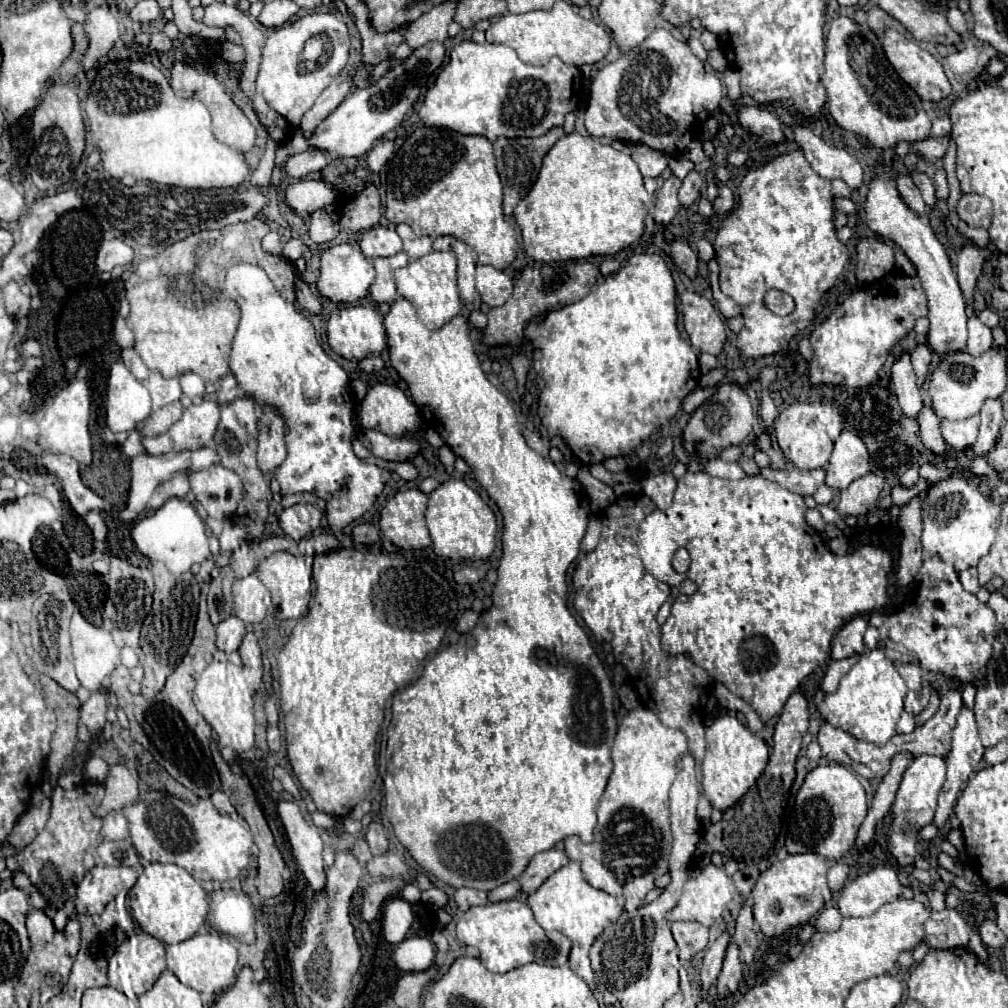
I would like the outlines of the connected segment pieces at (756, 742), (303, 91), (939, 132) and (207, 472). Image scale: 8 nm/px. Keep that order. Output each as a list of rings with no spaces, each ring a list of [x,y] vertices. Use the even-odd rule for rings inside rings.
[[[730,714],[718,716],[712,722],[712,726],[706,728],[706,742],[708,746],[706,746],[706,756],[702,762],[704,794],[716,810],[724,812],[732,804],[736,804],[762,776],[770,758],[770,750],[760,736],[752,734],[746,726],[742,726]]]
[[[316,12],[302,16],[298,20],[292,20],[280,28],[276,28],[268,38],[266,46],[262,50],[262,64],[256,80],[258,92],[264,96],[270,108],[274,108],[278,114],[282,114],[286,120],[302,120],[304,112],[312,108],[316,98],[328,88],[330,78],[338,76],[342,68],[348,62],[350,52],[350,36],[346,24],[330,12]],[[310,38],[322,40],[322,56],[314,70],[308,70],[302,62],[304,46]]]
[[[936,118],[932,124],[932,136],[948,136],[952,130],[950,118]]]
[[[214,464],[212,468],[204,468],[200,472],[192,472],[190,474],[190,488],[192,488],[196,500],[206,508],[208,516],[222,518],[222,520],[230,518],[236,512],[236,506],[242,498],[242,482],[240,482],[238,474],[220,466],[220,464]]]

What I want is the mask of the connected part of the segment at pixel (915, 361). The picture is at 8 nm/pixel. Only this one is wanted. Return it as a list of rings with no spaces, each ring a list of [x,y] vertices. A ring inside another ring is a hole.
[[[918,344],[914,350],[912,350],[912,366],[914,366],[914,372],[916,372],[916,382],[918,382],[918,388],[924,386],[926,378],[928,378],[928,372],[930,372],[930,364],[932,364],[932,352],[926,344]]]

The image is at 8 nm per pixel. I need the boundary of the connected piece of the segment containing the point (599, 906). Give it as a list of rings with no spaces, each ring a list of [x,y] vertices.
[[[568,862],[564,868],[554,872],[534,894],[528,896],[528,906],[532,908],[536,922],[544,930],[558,930],[558,932],[562,932],[564,936],[568,936],[572,940],[570,968],[594,990],[596,982],[594,982],[594,970],[590,966],[588,950],[594,944],[596,936],[600,936],[606,926],[614,924],[620,918],[622,906],[620,906],[618,898],[608,896],[606,892],[592,888],[584,880],[580,864],[578,862]]]

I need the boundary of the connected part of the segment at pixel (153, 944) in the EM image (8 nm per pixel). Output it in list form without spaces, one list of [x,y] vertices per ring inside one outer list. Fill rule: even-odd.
[[[132,934],[128,936],[114,952],[114,956],[110,958],[110,966],[108,966],[108,978],[112,980],[110,984],[116,986],[118,990],[126,992],[126,994],[134,994],[140,996],[146,990],[152,988],[152,984],[158,980],[158,976],[162,974],[162,970],[166,968],[166,956],[164,956],[164,944],[160,940],[156,940],[150,934]]]

